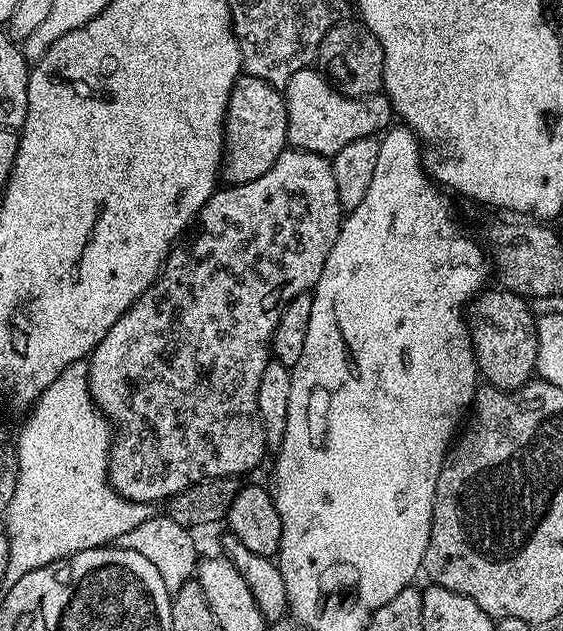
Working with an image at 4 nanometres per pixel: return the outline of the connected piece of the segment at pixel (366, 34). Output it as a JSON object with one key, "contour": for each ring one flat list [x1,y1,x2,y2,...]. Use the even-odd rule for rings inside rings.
{"contour":[[346,21,339,24,338,27,332,27,332,29,330,29,327,37,323,37,321,48,317,50,315,63,321,74,329,80,330,85,336,89,340,95,347,95,350,99,363,99,366,95,375,95,382,90,383,45,379,45,375,33,367,30,364,22,353,22,354,21]]}

